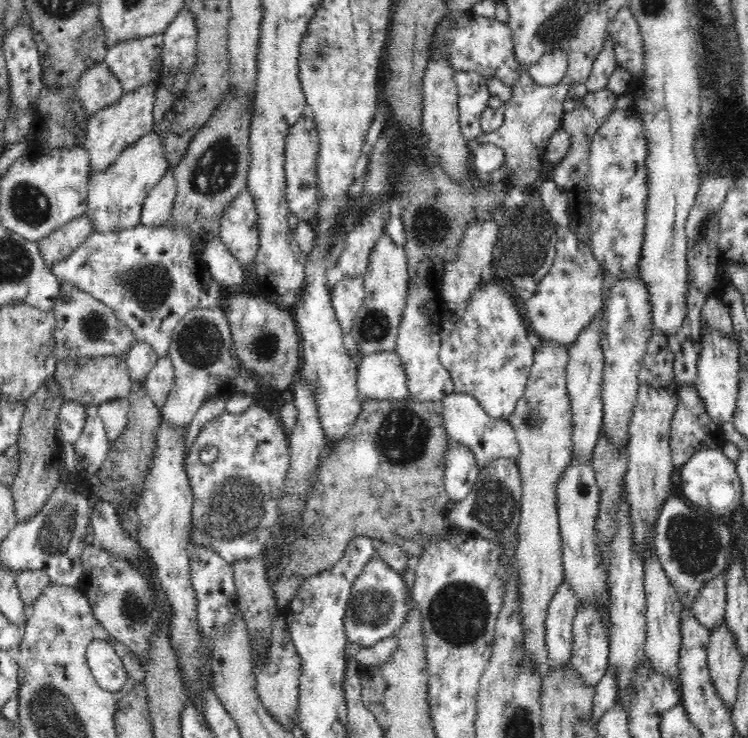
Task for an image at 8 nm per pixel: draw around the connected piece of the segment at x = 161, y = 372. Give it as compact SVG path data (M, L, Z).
M169 356L159 358L145 381L146 391L160 409L175 384L175 370Z

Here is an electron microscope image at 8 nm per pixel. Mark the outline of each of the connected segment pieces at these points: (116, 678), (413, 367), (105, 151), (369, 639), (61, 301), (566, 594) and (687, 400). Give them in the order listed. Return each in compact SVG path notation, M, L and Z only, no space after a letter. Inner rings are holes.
M93 640L87 646L85 657L100 688L110 692L118 692L124 686L128 673L110 641Z
M410 278L406 308L397 332L395 348L408 376L409 398L420 402L441 401L455 392L450 373L439 363L439 350L443 342L440 339L440 327L434 325L432 314L427 310L428 298L434 297L432 292L433 289L425 278Z
M147 82L133 91L124 93L120 100L112 106L100 109L89 115L86 128L86 140L82 145L88 151L89 173L92 171L103 171L108 168L118 154L129 144L135 143L136 139L147 135L155 126L152 118L153 101L159 82Z
M378 556L370 559L352 585L344 617L347 640L357 646L372 646L384 637L392 637L406 620L410 592L407 592L402 575L390 568Z
M74 285L61 286L53 310L56 317L55 355L62 361L72 359L72 362L78 362L80 359L108 355L126 356L134 342L131 328L118 321L110 307Z
M565 581L556 590L545 620L545 643L548 647L548 666L563 667L571 660L573 649L573 620L578 597Z
M693 385L679 390L679 399L671 422L670 436L671 455L674 467L671 486L678 488L678 484L680 484L680 468L692 458L695 452L720 449L725 442L719 426L712 421L712 417L708 414L704 401L700 398L698 390Z

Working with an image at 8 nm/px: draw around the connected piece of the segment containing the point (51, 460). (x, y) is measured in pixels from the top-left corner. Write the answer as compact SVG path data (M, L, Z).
M52 376L37 392L25 400L20 436L17 442L19 469L11 484L16 513L16 523L23 524L36 516L45 506L54 488L60 484L65 473L63 464L63 441L60 440L58 411L66 398Z

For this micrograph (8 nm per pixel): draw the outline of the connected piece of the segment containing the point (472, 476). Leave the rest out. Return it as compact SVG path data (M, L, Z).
M453 440L448 442L444 470L443 485L454 503L460 502L472 492L480 472L472 452Z

